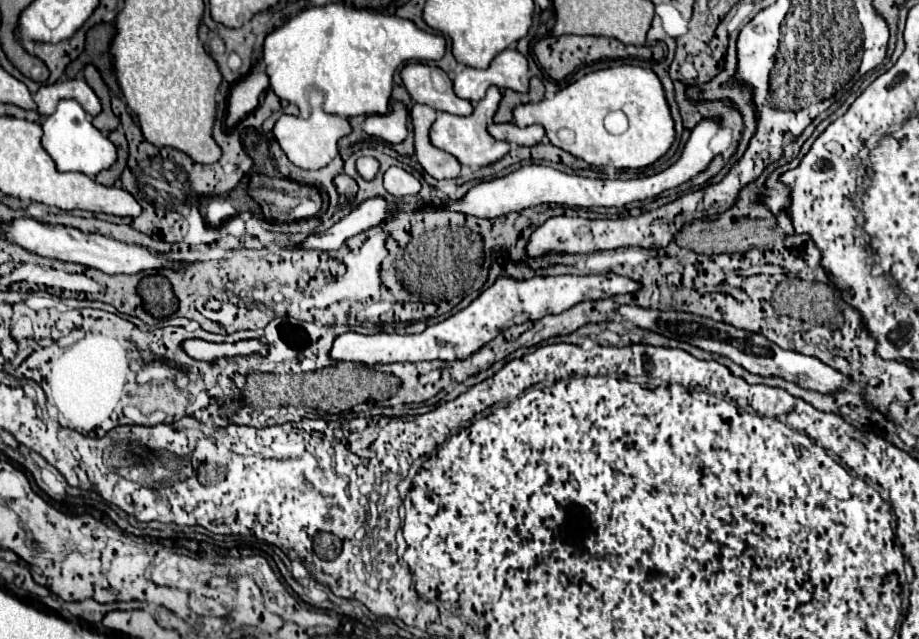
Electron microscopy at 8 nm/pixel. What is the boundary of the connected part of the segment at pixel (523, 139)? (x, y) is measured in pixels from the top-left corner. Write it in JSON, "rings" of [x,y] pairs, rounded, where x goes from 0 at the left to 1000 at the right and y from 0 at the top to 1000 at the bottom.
{"rings":[[[535,192],[535,196],[531,196],[531,208],[538,218],[553,221],[557,227],[572,227],[572,230],[579,230],[579,227],[588,224],[594,211],[590,205],[590,199],[585,199],[585,196],[564,199],[561,192]]]}

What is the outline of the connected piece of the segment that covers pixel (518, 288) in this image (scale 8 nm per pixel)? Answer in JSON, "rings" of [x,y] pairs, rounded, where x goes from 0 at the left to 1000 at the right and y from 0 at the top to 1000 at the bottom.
{"rings":[[[670,427],[633,430],[633,433],[631,430],[609,430],[609,433],[583,430],[579,437],[566,437],[566,440],[557,433],[542,433],[507,484],[487,496],[485,502],[468,509],[459,521],[453,521],[453,524],[435,524],[435,521],[392,524],[392,521],[379,518],[363,534],[359,556],[366,565],[390,565],[403,574],[411,568],[429,568],[429,565],[453,568],[453,565],[466,565],[466,562],[479,562],[479,565],[507,562],[557,509],[581,502],[592,493],[607,493],[625,480],[631,471],[651,471],[651,468],[662,468],[666,462],[692,459],[696,452],[699,452],[699,443],[686,433],[679,433],[679,430],[670,430]]]}

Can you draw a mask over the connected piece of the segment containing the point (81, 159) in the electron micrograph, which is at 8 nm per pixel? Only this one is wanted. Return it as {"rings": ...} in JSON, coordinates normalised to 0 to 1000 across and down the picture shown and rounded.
{"rings":[[[78,155],[65,158],[61,177],[50,186],[46,202],[46,230],[59,249],[63,268],[85,268],[96,277],[104,277],[109,268],[120,264],[126,252],[124,224],[100,196],[100,183],[94,180],[94,174]]]}

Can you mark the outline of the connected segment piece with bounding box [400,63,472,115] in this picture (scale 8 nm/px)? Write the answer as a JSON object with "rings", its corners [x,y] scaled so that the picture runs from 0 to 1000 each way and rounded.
{"rings":[[[444,99],[435,111],[435,121],[453,161],[461,161],[474,174],[485,174],[492,180],[514,177],[514,161],[496,152],[492,127],[481,108],[464,99]]]}

